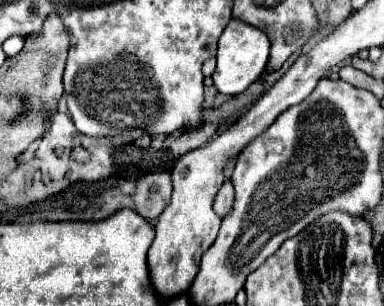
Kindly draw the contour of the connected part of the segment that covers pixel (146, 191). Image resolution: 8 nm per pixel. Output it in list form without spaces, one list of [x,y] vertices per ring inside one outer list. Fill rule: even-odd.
[[[157,171],[143,175],[137,181],[137,191],[133,195],[135,211],[147,221],[155,223],[157,217],[171,201],[171,177],[167,171]]]

